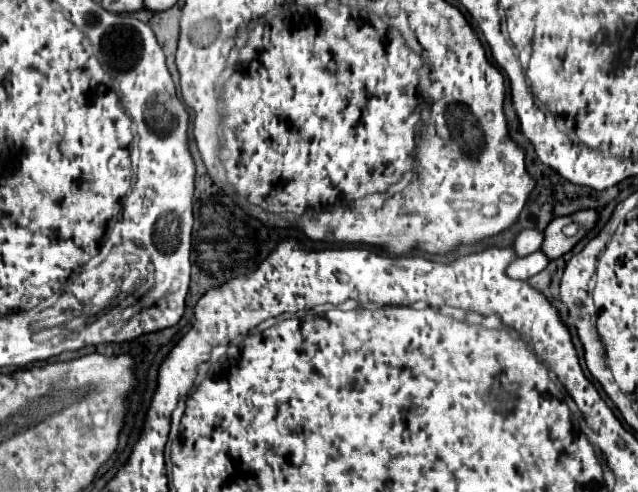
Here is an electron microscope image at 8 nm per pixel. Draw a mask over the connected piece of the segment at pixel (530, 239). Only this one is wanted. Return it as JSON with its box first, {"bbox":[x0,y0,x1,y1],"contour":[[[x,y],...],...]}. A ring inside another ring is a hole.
{"bbox":[513,229,543,257],"contour":[[[525,229],[517,235],[515,243],[513,243],[513,251],[517,253],[517,257],[525,257],[529,253],[535,253],[541,247],[543,241],[543,233],[537,229]]]}

